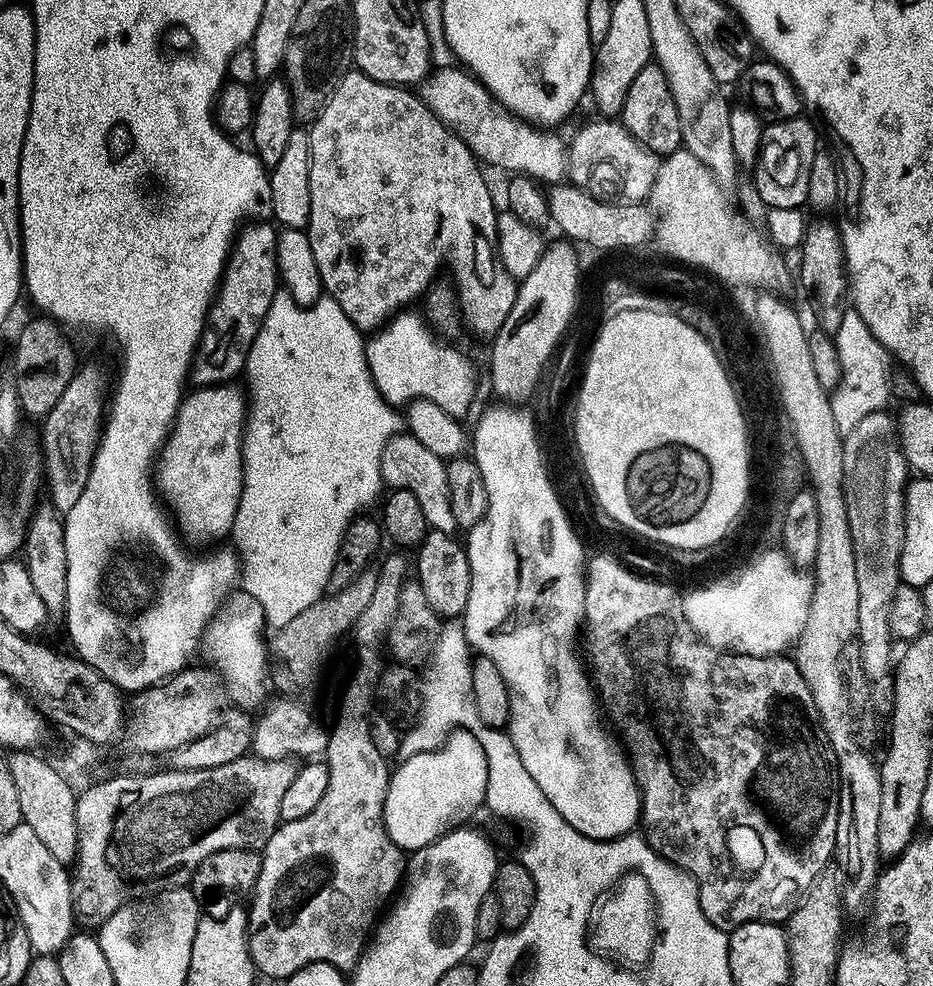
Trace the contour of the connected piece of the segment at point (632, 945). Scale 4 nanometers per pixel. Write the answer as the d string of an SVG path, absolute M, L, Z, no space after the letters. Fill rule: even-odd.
M637 872L627 873L594 908L594 919L590 924L591 947L613 961L620 960L616 962L621 965L644 966L652 957L652 948L657 939L658 909L652 891L646 878L642 878Z

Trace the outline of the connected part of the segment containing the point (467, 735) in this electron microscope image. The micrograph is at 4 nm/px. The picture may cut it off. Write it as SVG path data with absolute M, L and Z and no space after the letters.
M460 728L444 741L440 748L434 751L415 754L404 763L397 763L388 781L388 793L384 803L384 825L388 836L395 844L411 854L425 848L438 837L452 831L453 828L465 825L485 803L486 778L489 767L486 754L479 735L471 729Z

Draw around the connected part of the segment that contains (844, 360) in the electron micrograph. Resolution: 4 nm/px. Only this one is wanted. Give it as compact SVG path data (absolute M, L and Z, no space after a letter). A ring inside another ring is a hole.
M854 310L846 312L834 339L838 362L842 364L842 378L838 386L831 389L830 397L837 430L841 434L847 434L854 430L854 426L858 426L858 422L862 422L862 418L866 418L866 414L874 414L889 407L890 357L882 342L870 334L870 328Z

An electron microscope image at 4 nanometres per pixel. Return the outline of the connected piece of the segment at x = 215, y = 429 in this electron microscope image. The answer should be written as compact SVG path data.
M200 386L185 395L154 468L155 483L174 513L179 531L192 540L225 539L232 531L242 498L246 396L232 387L236 386Z

